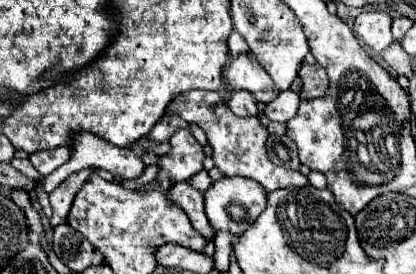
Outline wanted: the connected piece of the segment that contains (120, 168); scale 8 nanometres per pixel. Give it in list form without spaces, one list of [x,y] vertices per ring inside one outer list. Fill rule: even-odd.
[[[92,133],[76,135],[76,143],[72,145],[72,149],[74,149],[72,159],[64,167],[42,177],[40,181],[42,191],[52,193],[68,175],[86,167],[106,169],[114,177],[122,177],[122,179],[138,179],[146,169],[146,165],[134,151],[108,145],[100,137],[94,137]]]

